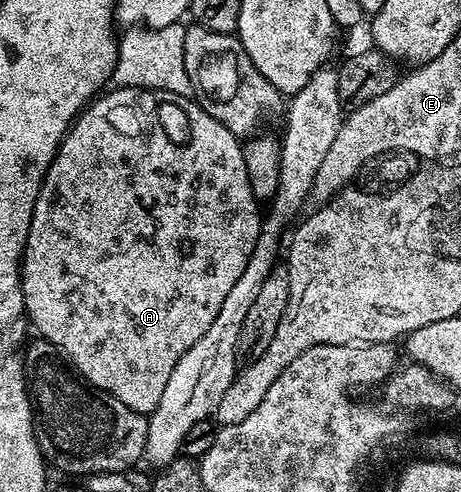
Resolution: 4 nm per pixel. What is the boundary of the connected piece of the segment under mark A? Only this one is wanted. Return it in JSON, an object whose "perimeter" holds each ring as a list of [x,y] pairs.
{"perimeter":[[[142,87],[109,90],[109,94],[101,93],[80,110],[56,149],[56,155],[42,180],[38,200],[34,204],[28,245],[24,248],[22,259],[20,287],[24,293],[24,313],[31,329],[33,326],[45,343],[48,341],[54,349],[61,350],[56,352],[67,359],[71,369],[84,381],[99,390],[110,392],[110,396],[122,400],[126,408],[147,416],[154,408],[158,408],[162,392],[170,381],[170,372],[174,372],[174,364],[178,364],[187,350],[202,340],[206,328],[214,324],[214,316],[218,316],[222,300],[226,300],[230,288],[234,288],[238,276],[242,276],[242,271],[246,269],[258,240],[262,210],[256,207],[259,206],[258,200],[252,191],[241,139],[232,134],[230,128],[218,124],[218,120],[214,120],[214,116],[210,116],[202,107],[189,105],[188,122],[192,125],[192,131],[188,134],[188,143],[179,146],[160,123],[160,109],[174,102],[172,93],[166,90],[145,90]]]}

